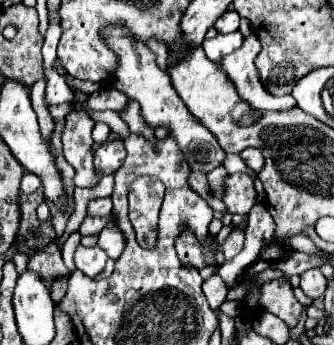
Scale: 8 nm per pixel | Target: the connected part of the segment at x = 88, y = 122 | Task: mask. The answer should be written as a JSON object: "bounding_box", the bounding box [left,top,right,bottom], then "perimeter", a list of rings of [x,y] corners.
{"bounding_box":[62,111,100,189],"perimeter":[[[84,111],[70,112],[65,117],[62,129],[62,145],[66,161],[76,169],[74,183],[76,187],[92,189],[98,185],[100,177],[96,177],[94,167],[94,141],[92,141],[94,121]]]}

